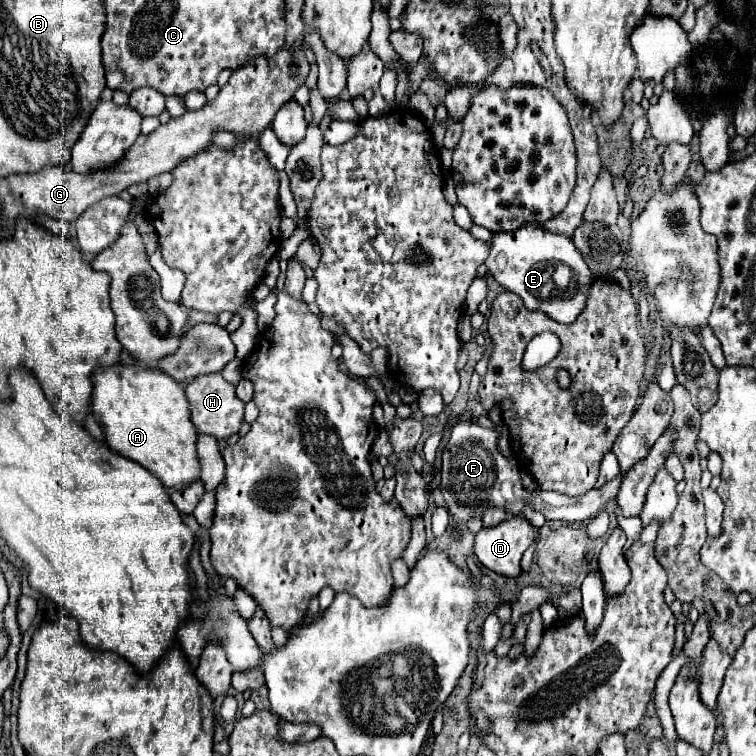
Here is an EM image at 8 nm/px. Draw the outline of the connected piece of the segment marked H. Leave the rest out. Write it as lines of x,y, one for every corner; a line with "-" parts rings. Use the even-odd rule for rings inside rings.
206,374
190,380
186,384
186,398
190,402
192,422
202,434
210,434
216,440
226,440
230,434
236,434
240,430
240,424
244,420
244,404
236,398
234,386
228,384
222,374

